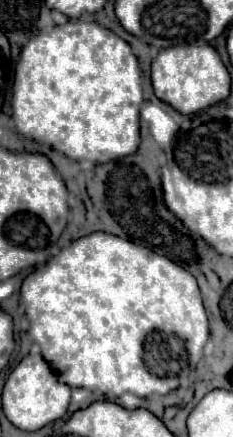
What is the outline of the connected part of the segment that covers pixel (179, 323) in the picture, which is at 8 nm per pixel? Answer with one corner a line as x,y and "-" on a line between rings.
91,233
87,237
73,241
69,247
61,249
61,253
55,255
43,271
31,273
23,281
21,299
23,299
25,313
31,323
29,335
41,347
45,361
49,361
49,365
61,375
61,381
67,383
69,387
85,387
91,391
101,391
103,395
115,395
115,397
121,397
123,393
133,393
139,397
167,395
169,391
179,387
181,379
187,377
191,369
197,367
199,359
203,357
203,347
209,339
209,321
207,321
207,313
205,313
205,307
201,301
201,291
199,291
195,277
189,271
185,271
183,267
179,267
177,263
173,263
171,259
157,255
155,251
151,251
147,247
135,245
133,241
127,241
117,235
109,235
109,233

